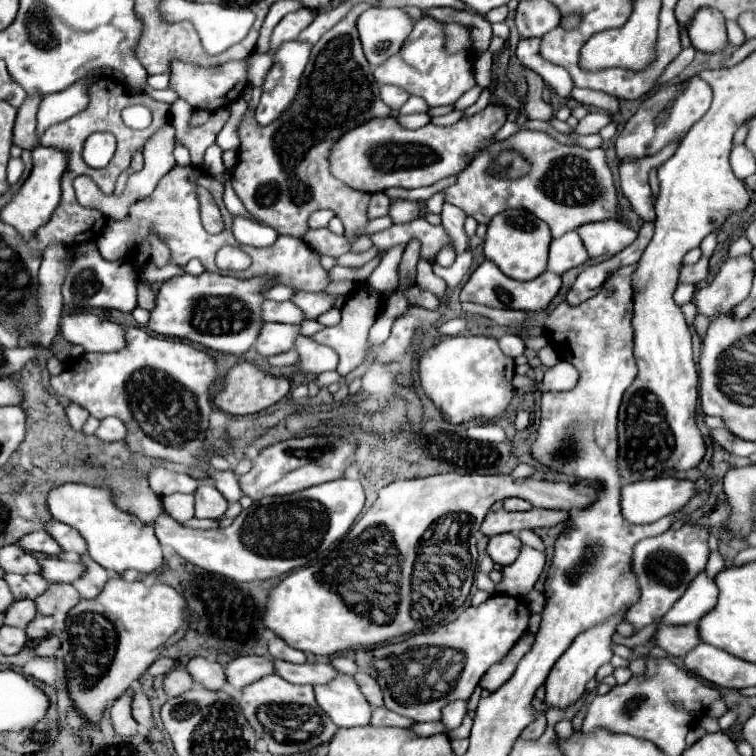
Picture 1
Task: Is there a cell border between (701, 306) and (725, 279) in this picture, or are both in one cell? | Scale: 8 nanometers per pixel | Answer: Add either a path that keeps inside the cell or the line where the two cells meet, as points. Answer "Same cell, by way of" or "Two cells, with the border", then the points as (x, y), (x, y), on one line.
Same cell, by way of (711, 292)

